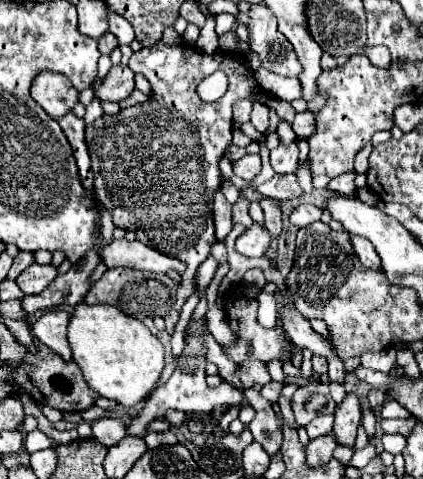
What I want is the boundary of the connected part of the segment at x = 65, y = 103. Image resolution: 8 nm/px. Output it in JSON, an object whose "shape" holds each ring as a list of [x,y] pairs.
{"shape":[[[44,70],[34,78],[30,94],[52,118],[64,116],[78,102],[78,90],[74,90],[72,82],[64,74],[50,70]]]}

